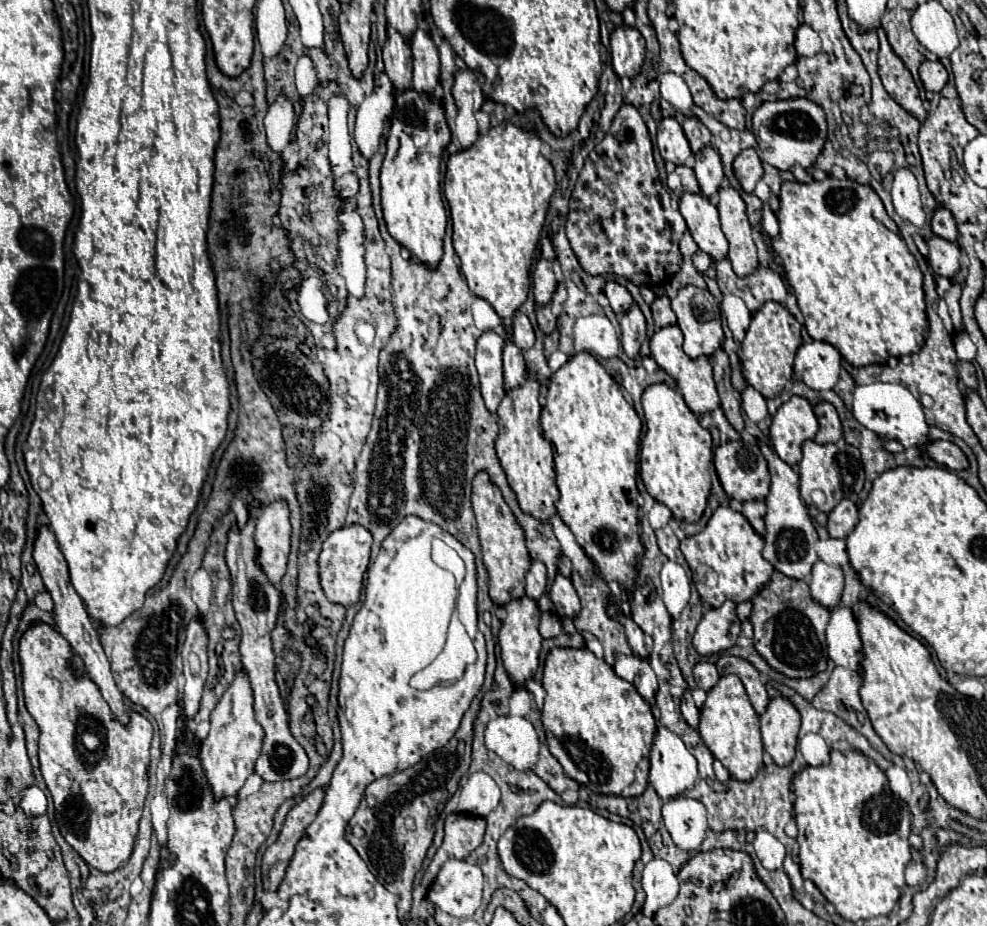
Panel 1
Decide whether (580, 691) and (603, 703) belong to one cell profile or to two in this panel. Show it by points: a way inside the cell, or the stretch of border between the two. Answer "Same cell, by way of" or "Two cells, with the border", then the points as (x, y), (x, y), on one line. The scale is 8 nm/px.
Same cell, by way of (591, 697)

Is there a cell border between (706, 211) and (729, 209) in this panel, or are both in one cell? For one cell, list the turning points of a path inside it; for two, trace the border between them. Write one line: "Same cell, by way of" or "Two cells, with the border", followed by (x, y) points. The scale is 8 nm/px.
Two cells, with the border (715, 201), (720, 216), (722, 231), (724, 232), (724, 235), (726, 235), (727, 242), (729, 243), (727, 258)

